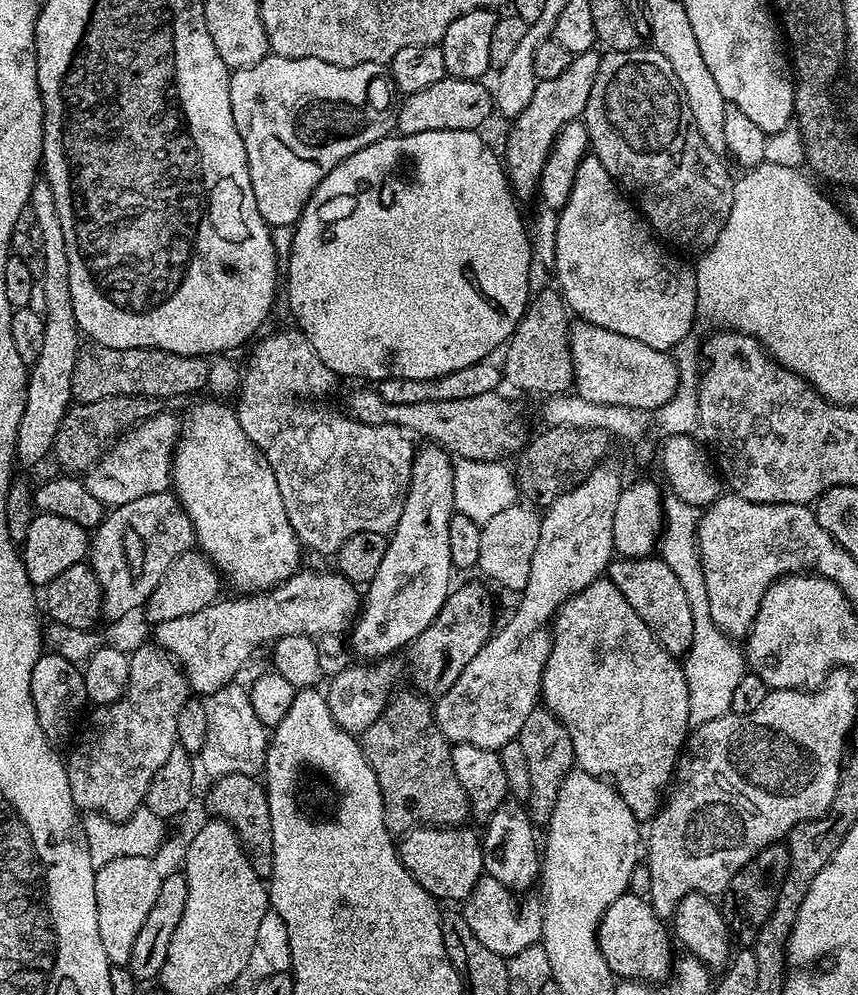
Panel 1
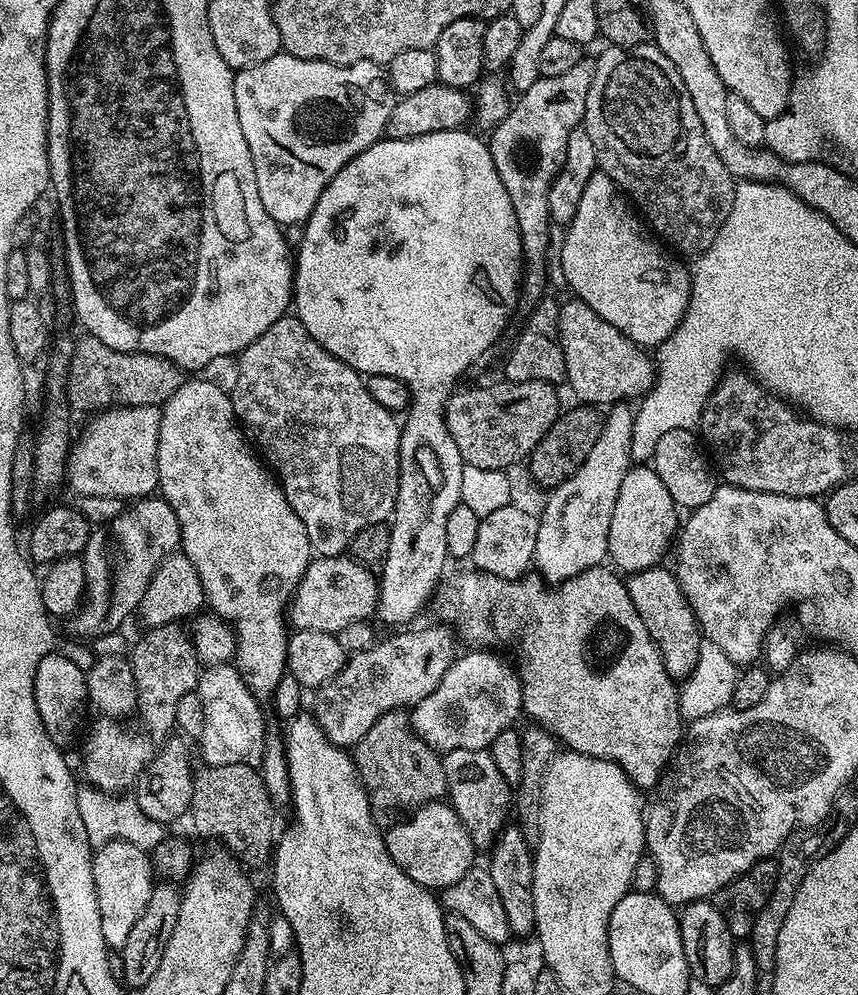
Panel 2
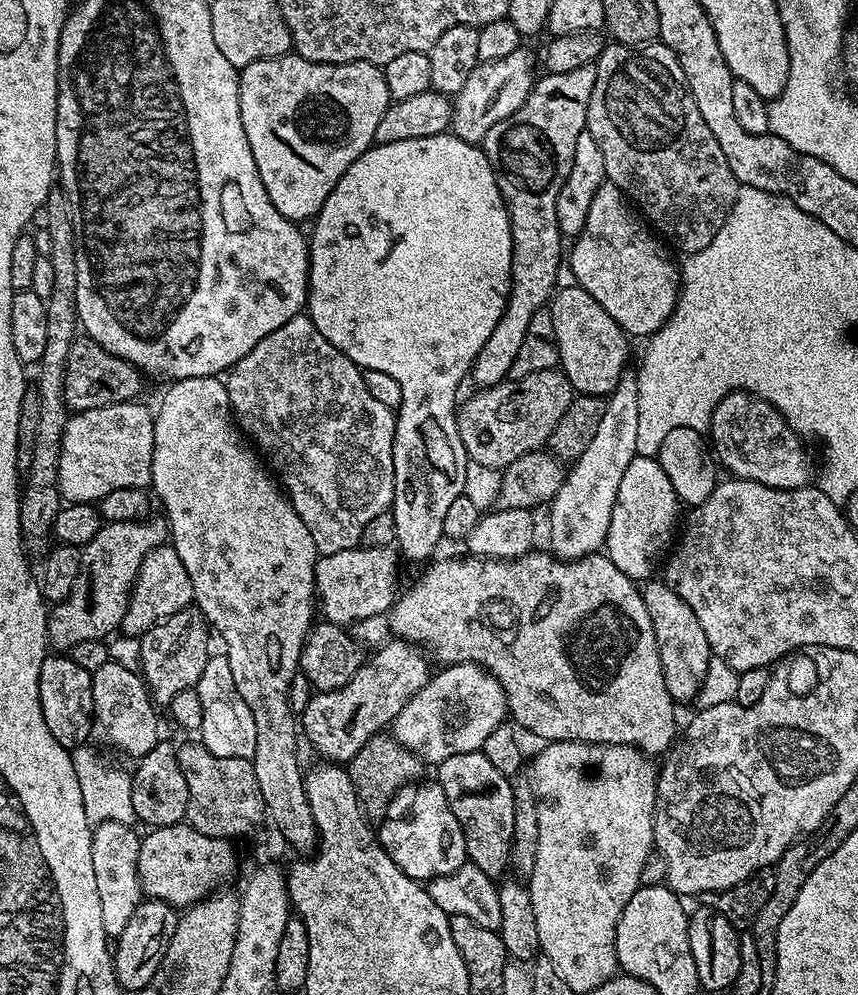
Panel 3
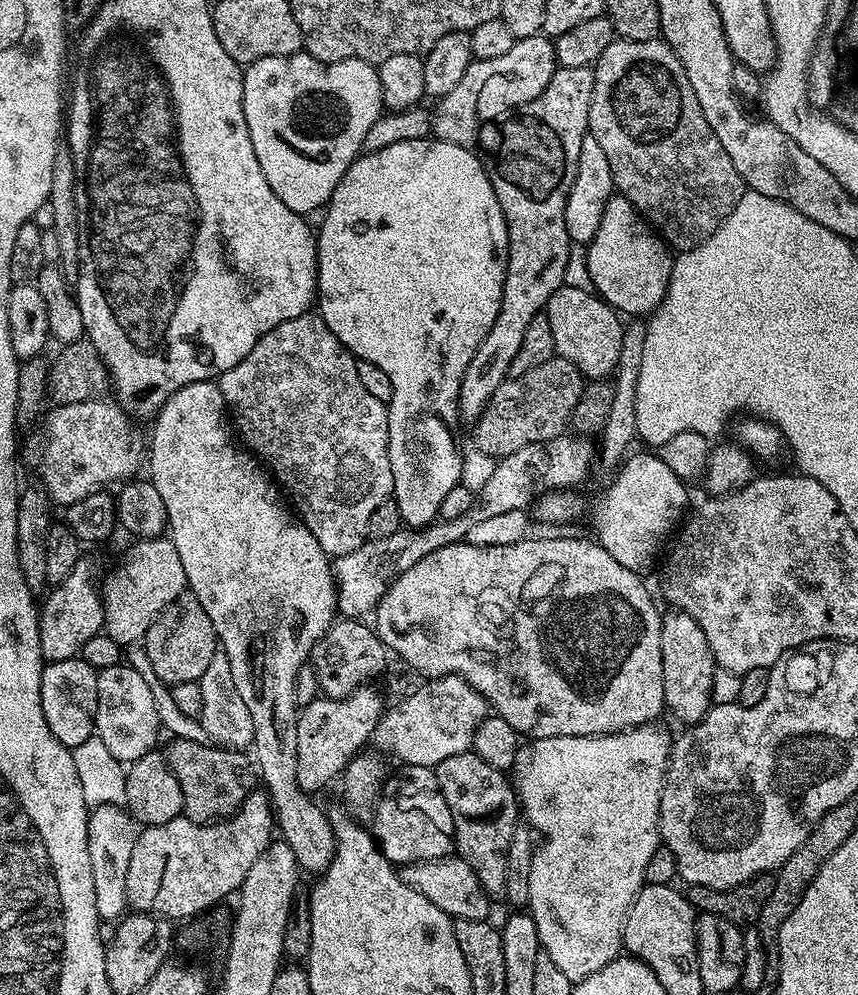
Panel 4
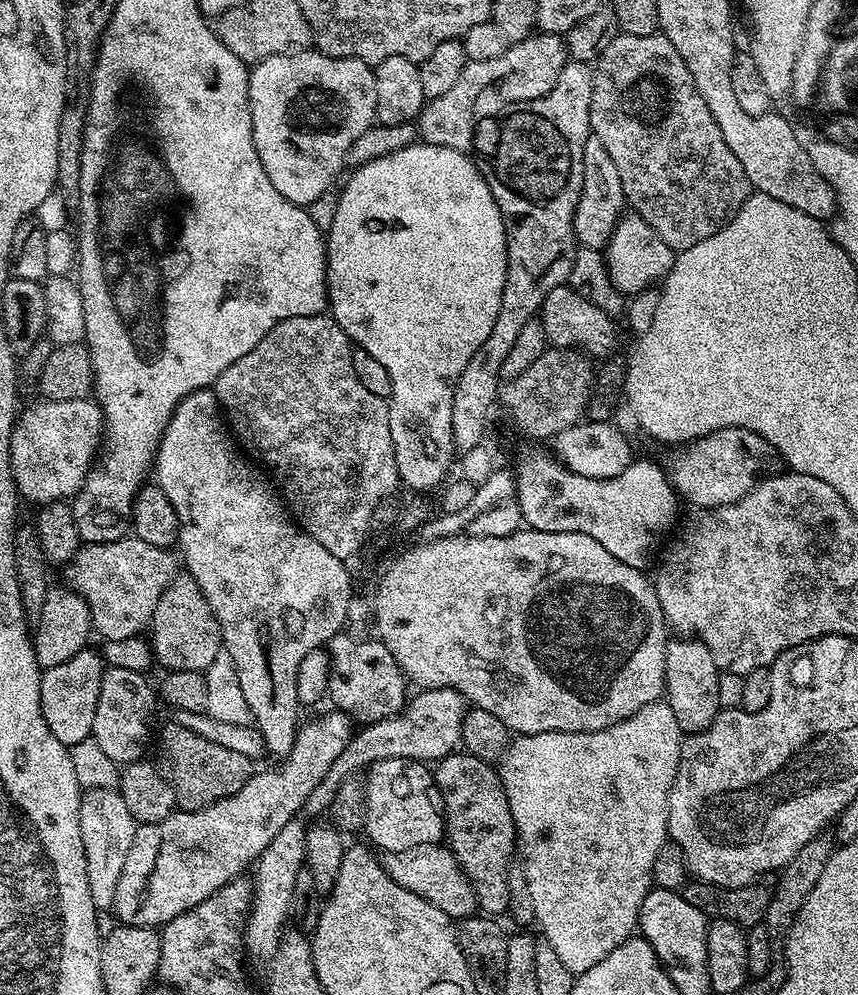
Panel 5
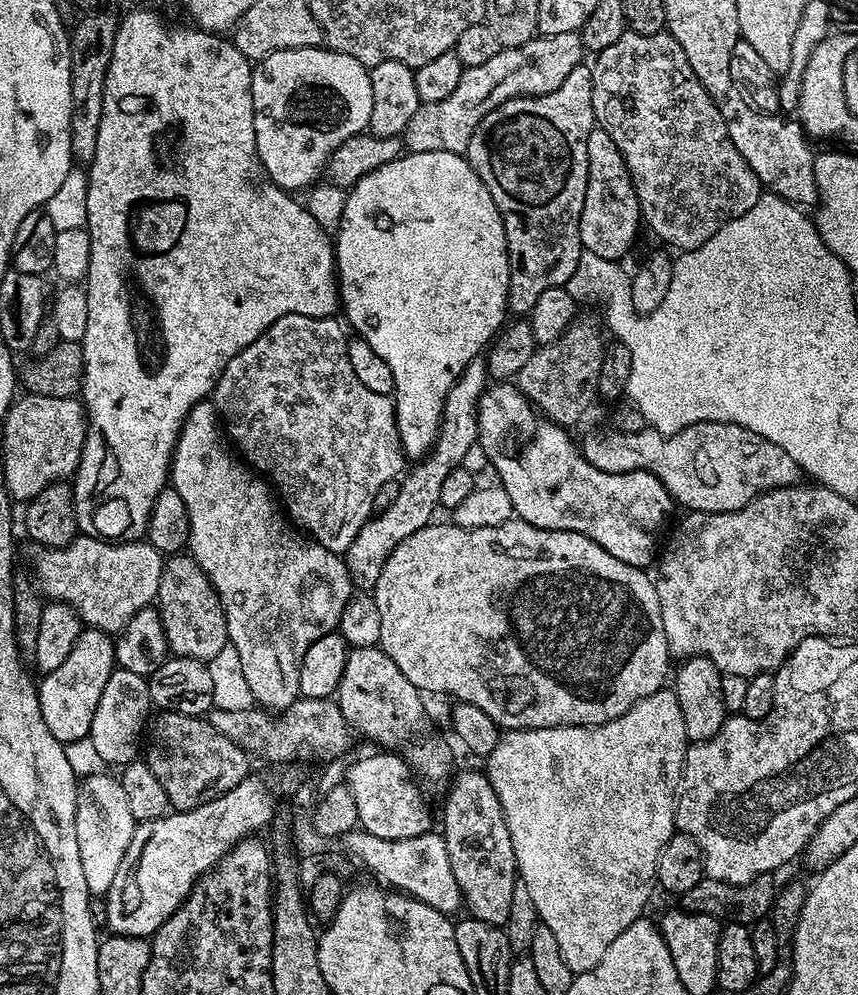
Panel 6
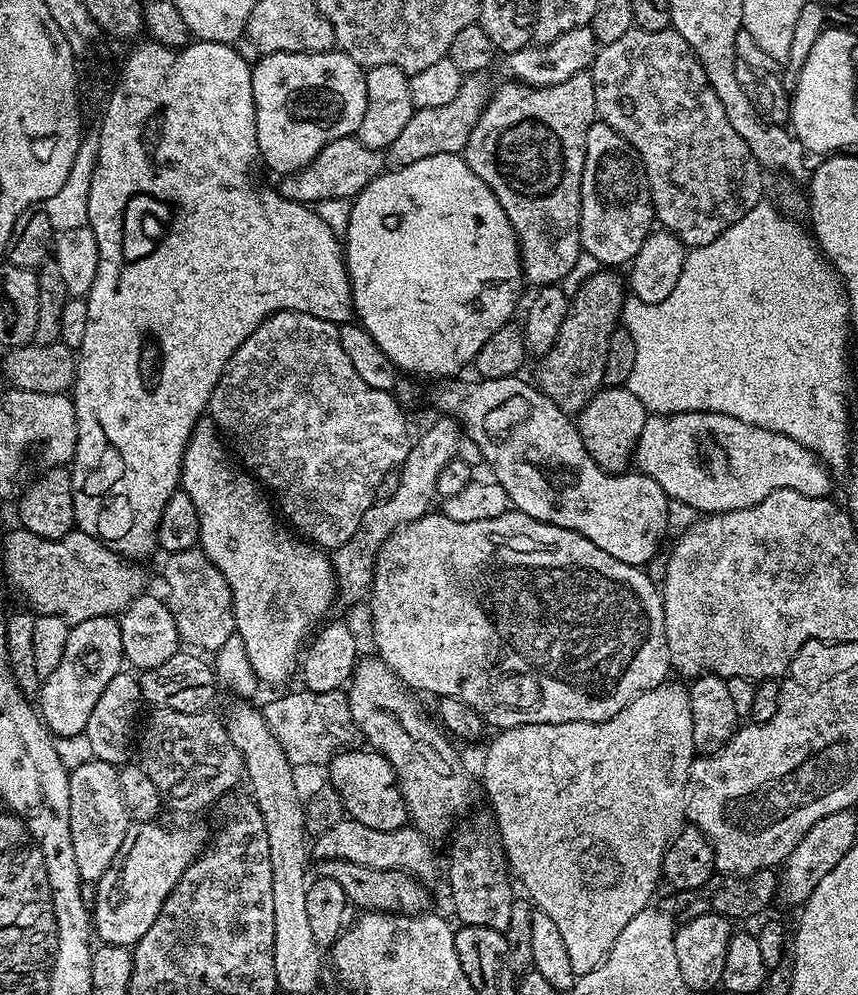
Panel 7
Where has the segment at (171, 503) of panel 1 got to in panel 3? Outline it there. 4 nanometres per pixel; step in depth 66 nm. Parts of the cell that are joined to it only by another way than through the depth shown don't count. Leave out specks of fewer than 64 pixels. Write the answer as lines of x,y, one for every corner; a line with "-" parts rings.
159,519
105,523
98,534
80,548
80,569
74,590
70,590
65,600
53,603
48,614
48,642
57,653
67,653
78,642
103,641
123,625
128,597
136,585
144,556
169,539
168,521

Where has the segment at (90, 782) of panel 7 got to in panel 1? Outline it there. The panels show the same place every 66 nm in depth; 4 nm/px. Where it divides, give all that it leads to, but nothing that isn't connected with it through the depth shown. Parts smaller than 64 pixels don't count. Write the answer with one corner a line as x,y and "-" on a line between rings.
118,857
96,869
94,878
94,898
98,914
98,938
102,938
102,950
106,950
109,965
127,965
130,950
134,950
134,942
138,938
138,930
142,930
142,922
146,922
146,914
154,907
154,898
158,898
162,872
156,869
157,861
153,857

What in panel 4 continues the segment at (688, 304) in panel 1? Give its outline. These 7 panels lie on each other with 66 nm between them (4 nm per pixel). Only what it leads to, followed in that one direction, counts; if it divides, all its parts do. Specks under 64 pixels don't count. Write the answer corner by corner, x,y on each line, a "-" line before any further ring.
613,194
604,203
596,233
586,249
591,287
617,312
628,318
644,318
664,301
673,253
625,196

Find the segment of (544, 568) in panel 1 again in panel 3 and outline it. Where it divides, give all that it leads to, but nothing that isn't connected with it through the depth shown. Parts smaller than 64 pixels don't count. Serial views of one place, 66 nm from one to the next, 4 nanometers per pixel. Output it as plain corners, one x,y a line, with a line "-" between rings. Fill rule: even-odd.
626,370
614,386
614,390
606,398
606,411
598,421
598,431
590,446
582,450
582,454
567,469
562,486
558,494
550,502
552,513
548,516
548,540
552,543
551,551
562,560
578,560
581,556
591,556
604,548
604,539
610,530
610,518
614,514
614,506
618,498
618,490
622,486
622,474
626,474
626,466
636,454
638,446
638,382
637,373
-
450,664
439,669
441,672
429,675
426,686
402,706
398,718
394,718
390,725
390,735
406,750
410,750
419,760
435,766
446,758
454,758
454,754
470,754
481,751
486,737
505,723
509,715
506,694
502,686
484,668
476,664

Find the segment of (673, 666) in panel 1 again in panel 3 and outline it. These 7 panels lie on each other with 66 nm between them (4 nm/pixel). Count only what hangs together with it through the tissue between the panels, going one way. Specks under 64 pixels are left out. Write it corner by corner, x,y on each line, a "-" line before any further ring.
533,550
525,556
519,556
517,560
463,558
464,560
437,559
429,563
425,567
429,568
405,592
403,589
397,595
387,613
386,621
388,620
388,628
392,631
391,635
397,640
407,640
408,643
419,646
433,661
441,660
441,665
476,664
479,668
486,669
502,686
511,719
525,733
528,731
541,736
541,741
577,740
587,744
631,744
645,754
667,753
678,736
677,705
670,698
670,690
666,690
666,678
662,678
662,662
658,654
658,642
654,638
654,626
650,622
644,594
637,581
622,574
622,570
614,566
607,554
581,556
578,560
562,560
545,552

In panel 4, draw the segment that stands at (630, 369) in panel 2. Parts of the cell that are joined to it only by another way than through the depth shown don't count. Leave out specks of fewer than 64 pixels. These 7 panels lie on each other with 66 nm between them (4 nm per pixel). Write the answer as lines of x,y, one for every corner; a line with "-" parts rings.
565,284
554,290
546,315
550,330
554,333
556,355
574,362
576,369
589,381
602,380
615,373
618,354
622,354
625,325
622,323
621,313
601,300
595,291

